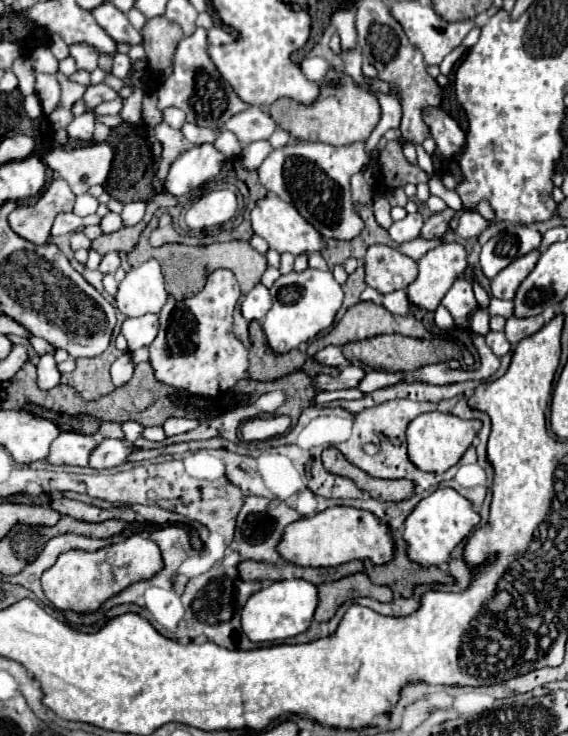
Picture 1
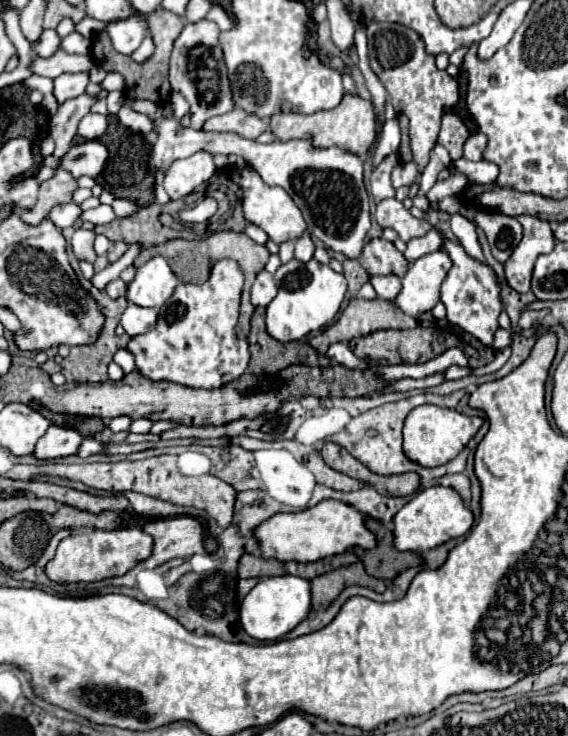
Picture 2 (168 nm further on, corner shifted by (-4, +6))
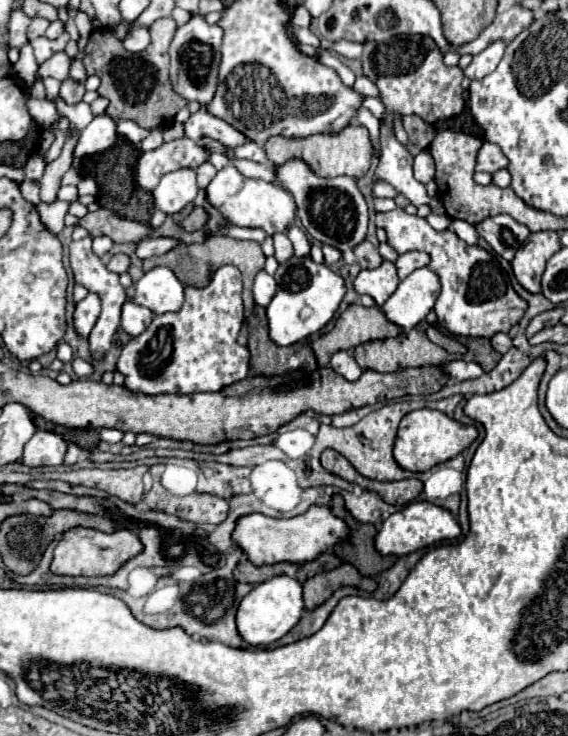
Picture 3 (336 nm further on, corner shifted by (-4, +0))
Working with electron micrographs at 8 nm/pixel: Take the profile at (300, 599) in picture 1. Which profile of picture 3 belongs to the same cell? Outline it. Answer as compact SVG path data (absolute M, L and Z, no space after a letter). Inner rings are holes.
M279 575L277 579L269 579L265 583L259 583L251 589L251 593L247 597L243 597L243 601L237 609L239 635L253 647L271 645L271 643L279 641L283 635L287 635L297 625L303 609L305 609L303 589L297 579L291 579L287 575Z

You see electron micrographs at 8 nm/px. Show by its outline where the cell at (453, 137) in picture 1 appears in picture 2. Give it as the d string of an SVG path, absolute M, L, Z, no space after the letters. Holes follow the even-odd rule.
M471 135L463 147L463 157L469 161L483 161L483 151L487 145L485 135Z

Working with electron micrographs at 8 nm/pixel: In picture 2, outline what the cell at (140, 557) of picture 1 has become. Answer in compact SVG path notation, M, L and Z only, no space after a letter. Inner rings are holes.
M119 527L113 531L85 529L71 533L57 547L55 557L45 567L45 573L51 581L57 583L75 583L75 581L101 581L107 577L125 575L133 565L147 559L153 549L153 539L141 527Z

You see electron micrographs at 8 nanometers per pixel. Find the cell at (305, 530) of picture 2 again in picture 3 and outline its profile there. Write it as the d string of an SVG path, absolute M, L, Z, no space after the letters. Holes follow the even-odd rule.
M313 505L307 513L297 515L293 519L273 519L263 513L253 513L237 519L237 527L233 531L233 541L247 553L253 565L273 565L281 561L289 563L307 563L315 561L319 555L327 553L337 543L349 539L349 527L343 519L335 517L329 507Z

